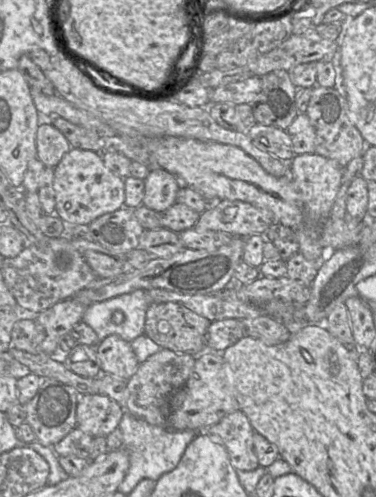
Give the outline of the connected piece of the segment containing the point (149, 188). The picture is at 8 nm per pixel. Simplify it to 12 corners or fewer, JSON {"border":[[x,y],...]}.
{"border":[[162,169],[144,179],[142,205],[163,213],[183,184]]}

